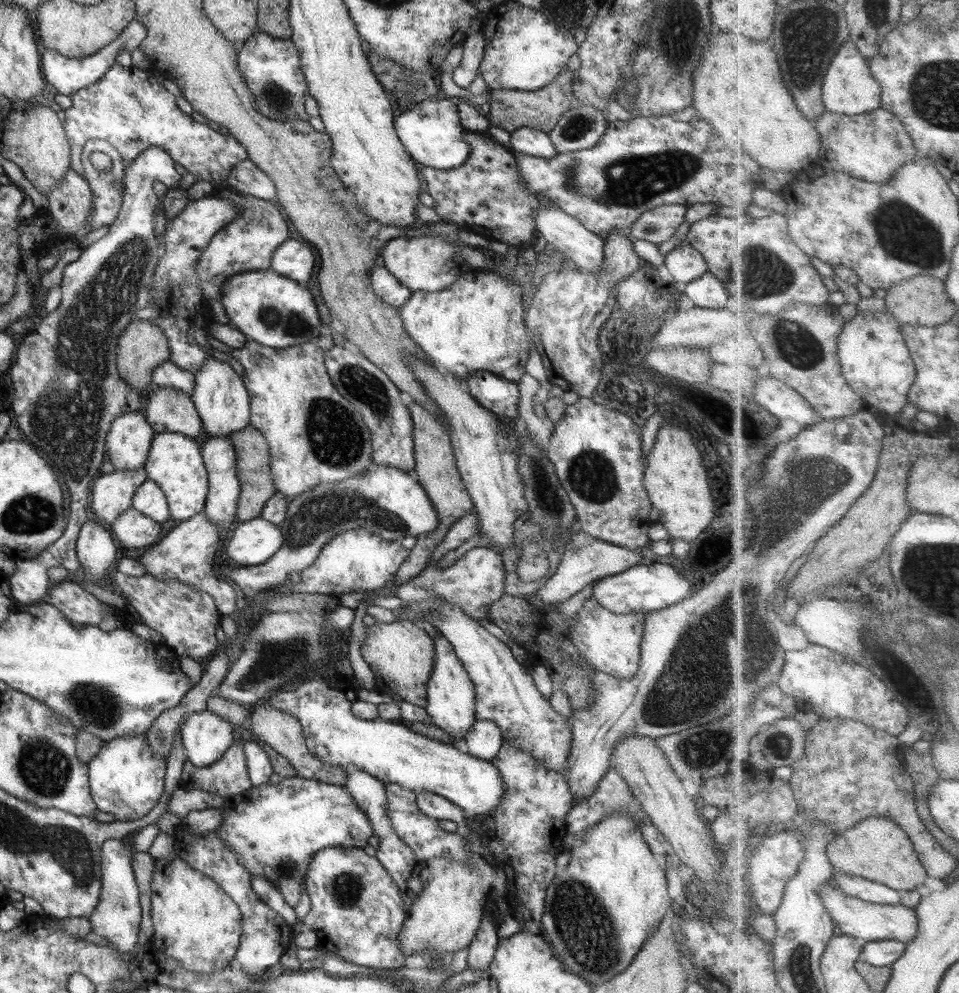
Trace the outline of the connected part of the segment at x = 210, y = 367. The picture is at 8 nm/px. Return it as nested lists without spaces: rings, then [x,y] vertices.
[[[209,358],[195,374],[195,387],[191,399],[202,421],[204,437],[229,437],[250,425],[250,396],[242,377],[235,373],[227,361]]]

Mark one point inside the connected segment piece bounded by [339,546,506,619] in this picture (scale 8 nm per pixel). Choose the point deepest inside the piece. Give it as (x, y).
(475, 581)

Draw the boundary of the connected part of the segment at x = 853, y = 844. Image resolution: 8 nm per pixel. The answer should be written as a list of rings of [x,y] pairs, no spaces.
[[[874,816],[838,833],[828,845],[828,854],[838,873],[868,878],[900,892],[916,891],[930,877],[910,835],[895,820],[885,816]]]

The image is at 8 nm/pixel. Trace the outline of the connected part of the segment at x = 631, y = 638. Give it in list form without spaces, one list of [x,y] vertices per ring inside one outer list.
[[[594,596],[584,601],[582,608],[577,612],[572,623],[569,638],[595,670],[609,674],[616,678],[632,678],[639,672],[641,659],[641,640],[644,632],[645,616],[643,613],[614,614],[603,608]]]

